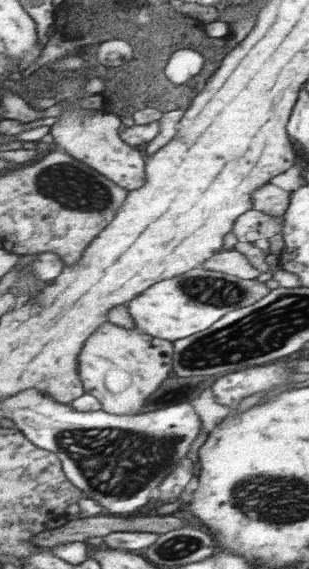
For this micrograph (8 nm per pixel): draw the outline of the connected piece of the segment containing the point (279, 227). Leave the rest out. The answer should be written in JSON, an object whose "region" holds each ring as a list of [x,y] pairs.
{"region":[[[254,208],[235,219],[232,233],[241,242],[255,242],[261,238],[271,238],[283,230],[283,217],[273,217]]]}

